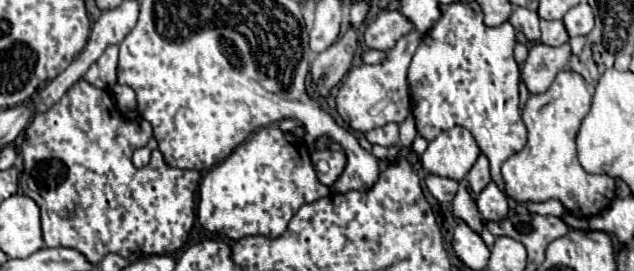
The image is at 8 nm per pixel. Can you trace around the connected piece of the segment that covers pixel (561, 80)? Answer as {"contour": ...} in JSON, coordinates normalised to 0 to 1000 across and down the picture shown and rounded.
{"contour":[[[880,262],[861,343],[836,351],[823,402],[823,446],[833,476],[826,550],[792,609],[798,712],[811,742],[864,742],[880,734],[899,786],[943,793],[972,727],[965,653],[924,638],[909,579],[909,491],[915,446],[931,402],[934,351],[918,277],[905,262]]]}

